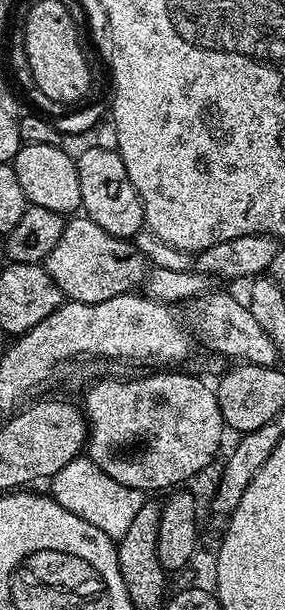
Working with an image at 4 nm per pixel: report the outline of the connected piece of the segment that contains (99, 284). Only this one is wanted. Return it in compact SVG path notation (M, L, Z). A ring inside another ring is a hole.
M74 217L67 222L44 266L71 303L99 303L108 301L108 297L131 294L143 286L148 274L146 259L130 239L116 237L85 217Z

